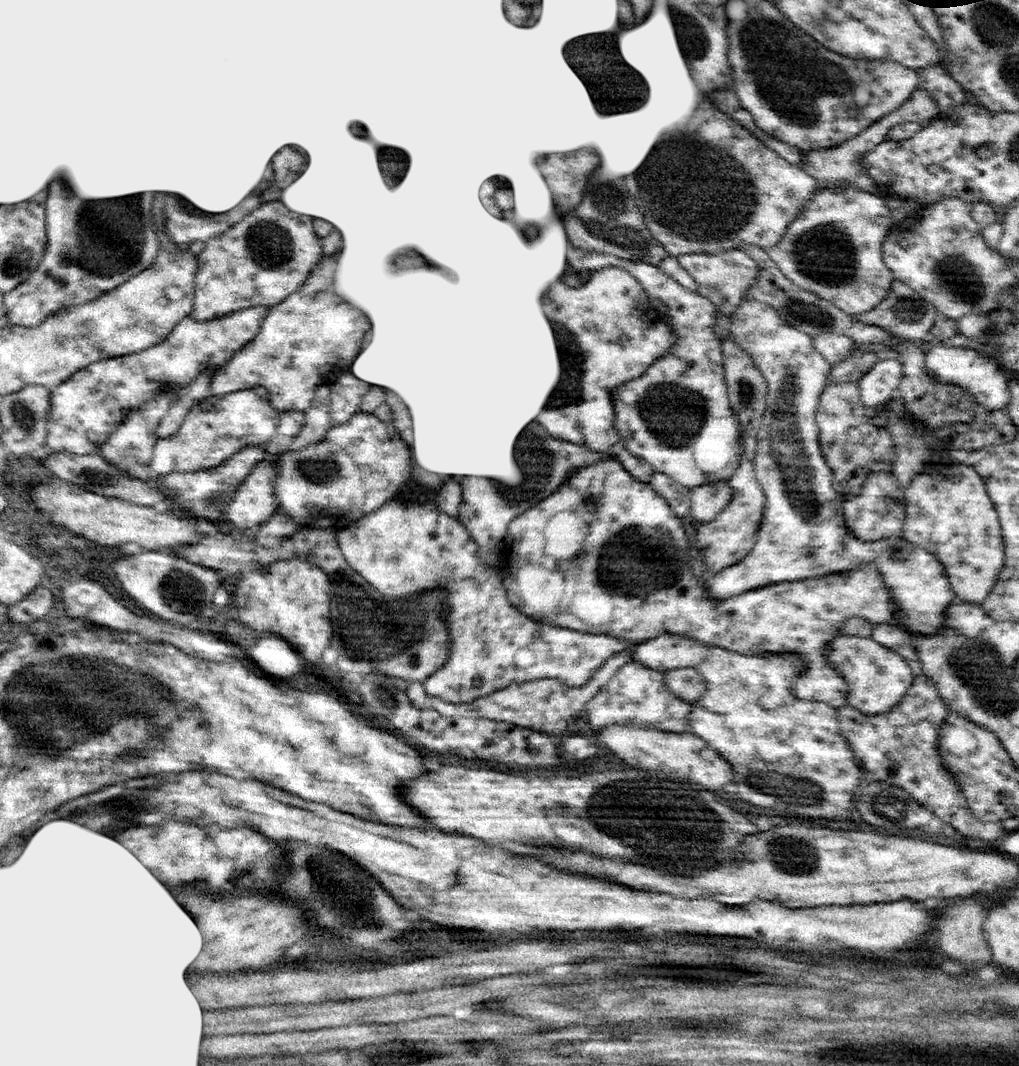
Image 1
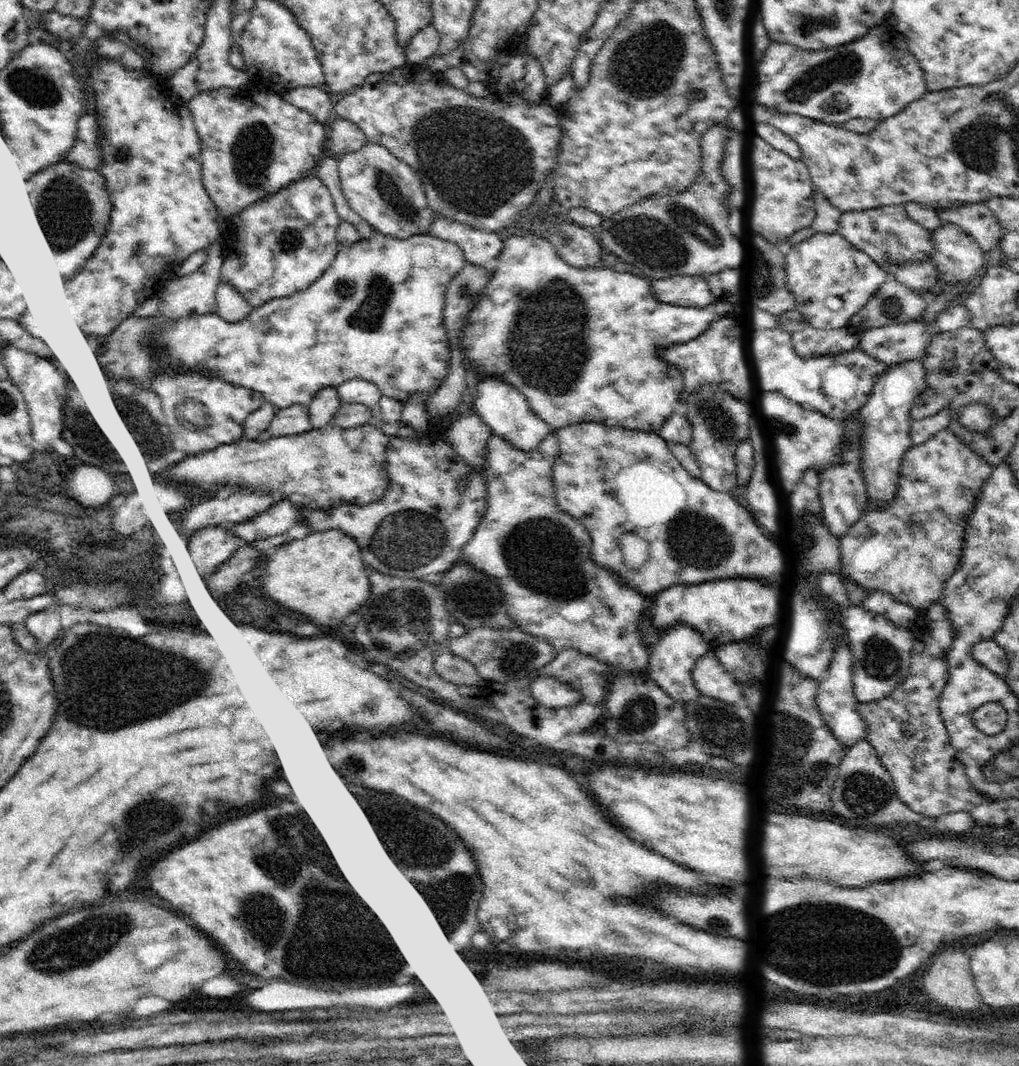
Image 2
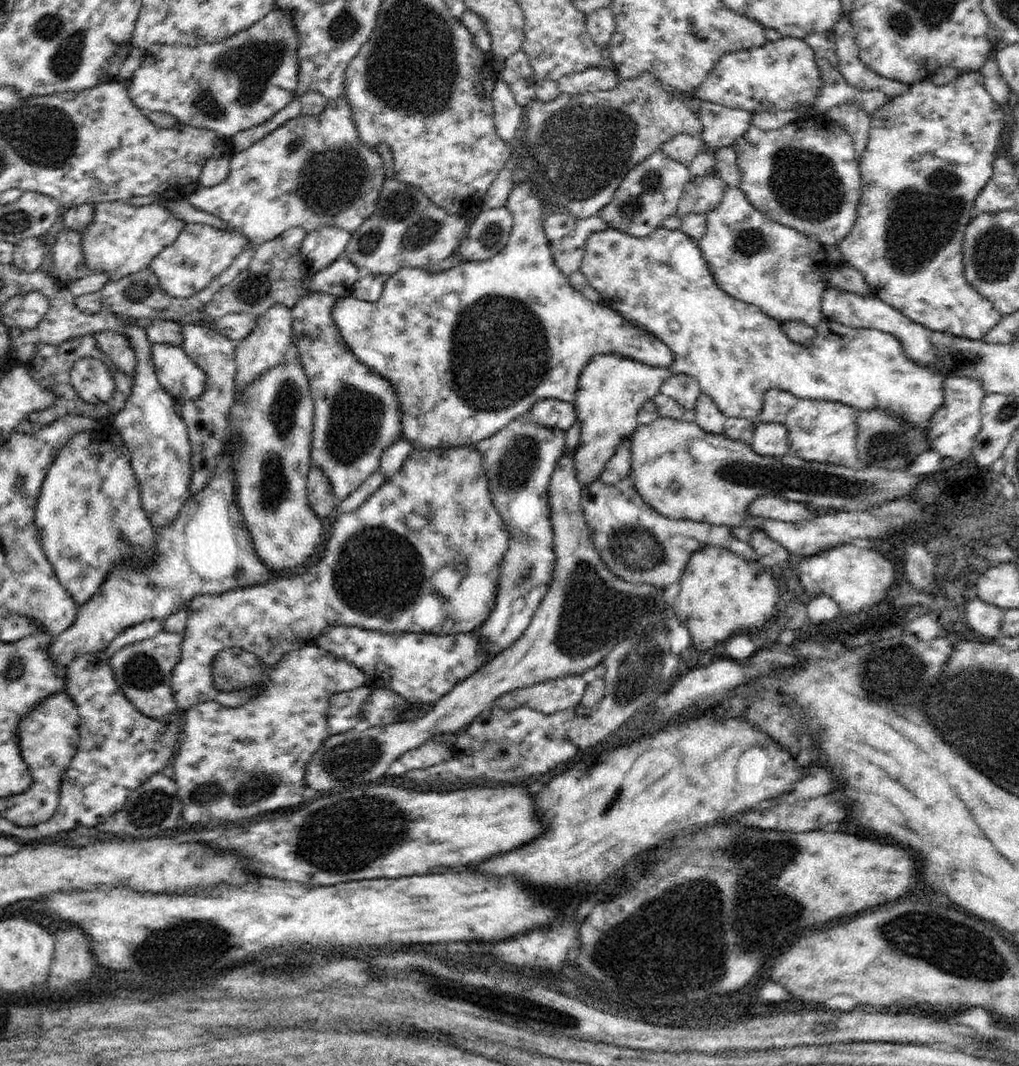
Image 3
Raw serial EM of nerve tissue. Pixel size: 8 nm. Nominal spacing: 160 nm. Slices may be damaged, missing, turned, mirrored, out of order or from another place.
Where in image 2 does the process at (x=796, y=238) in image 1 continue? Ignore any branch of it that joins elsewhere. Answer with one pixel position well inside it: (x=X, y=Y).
(x=830, y=278)

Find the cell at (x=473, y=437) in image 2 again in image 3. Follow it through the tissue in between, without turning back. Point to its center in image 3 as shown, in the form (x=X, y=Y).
(x=585, y=612)

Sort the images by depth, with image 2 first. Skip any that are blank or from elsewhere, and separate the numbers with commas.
2, 3, 1

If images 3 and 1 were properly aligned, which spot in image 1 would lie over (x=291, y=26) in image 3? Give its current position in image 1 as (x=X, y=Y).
(x=737, y=34)

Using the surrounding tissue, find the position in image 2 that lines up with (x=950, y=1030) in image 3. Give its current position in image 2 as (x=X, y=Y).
(x=93, y=1022)

